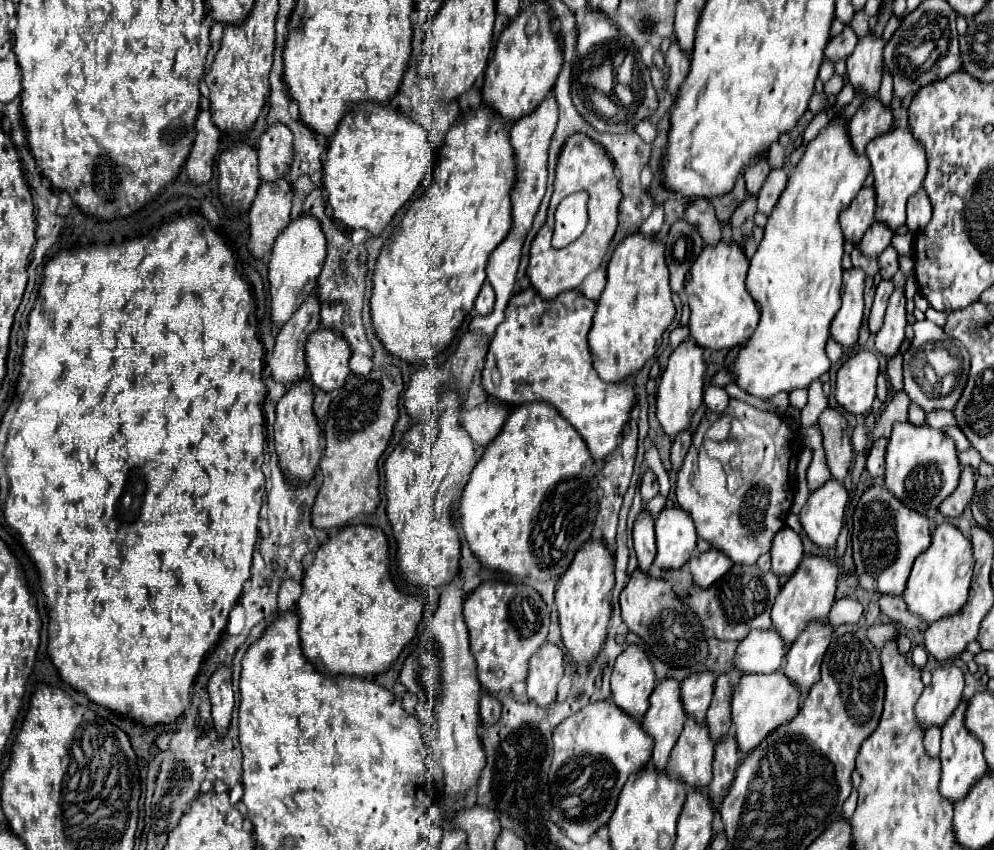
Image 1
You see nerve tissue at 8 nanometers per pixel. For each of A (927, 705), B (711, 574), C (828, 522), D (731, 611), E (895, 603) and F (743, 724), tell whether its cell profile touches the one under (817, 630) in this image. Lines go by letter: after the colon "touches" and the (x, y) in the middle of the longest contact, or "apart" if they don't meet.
A: apart
B: apart
C: apart
D: apart
E: apart
F: touches (792, 682)

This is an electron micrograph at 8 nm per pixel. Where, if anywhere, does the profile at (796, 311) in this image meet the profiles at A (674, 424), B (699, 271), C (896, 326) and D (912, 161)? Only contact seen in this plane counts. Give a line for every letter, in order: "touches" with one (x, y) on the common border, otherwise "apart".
A: apart
B: touches (752, 299)
C: apart
D: touches (868, 161)

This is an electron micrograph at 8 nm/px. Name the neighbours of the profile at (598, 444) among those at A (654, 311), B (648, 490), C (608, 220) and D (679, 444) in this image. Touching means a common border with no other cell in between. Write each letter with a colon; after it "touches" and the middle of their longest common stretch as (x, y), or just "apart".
A: touches (593, 357)
B: apart
C: touches (550, 299)
D: apart

